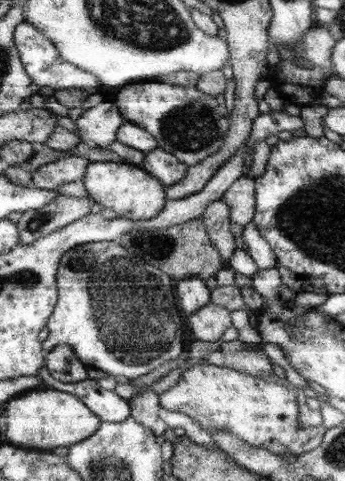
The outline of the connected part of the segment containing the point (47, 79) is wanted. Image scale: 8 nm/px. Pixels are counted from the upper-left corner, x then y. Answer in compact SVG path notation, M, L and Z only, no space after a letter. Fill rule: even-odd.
M23 21L17 27L16 43L20 52L20 59L24 62L25 71L32 78L32 83L37 88L52 87L54 90L91 90L101 85L100 79L89 73L83 71L76 64L69 63L60 55L59 48L48 39L44 33L33 27L32 24Z

